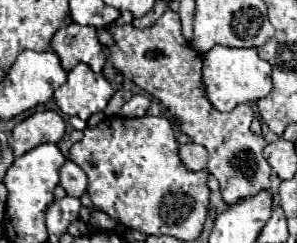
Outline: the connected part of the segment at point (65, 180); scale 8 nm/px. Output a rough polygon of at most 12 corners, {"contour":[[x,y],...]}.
{"contour":[[73,161],[61,167],[59,185],[69,197],[87,191],[87,175]]}

